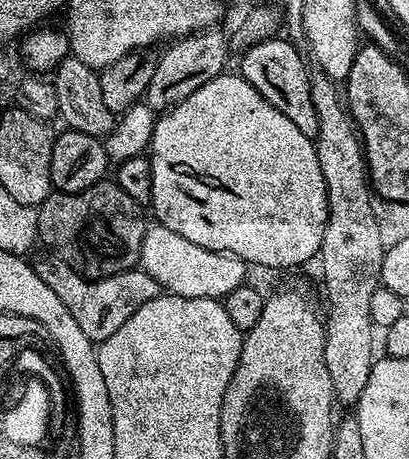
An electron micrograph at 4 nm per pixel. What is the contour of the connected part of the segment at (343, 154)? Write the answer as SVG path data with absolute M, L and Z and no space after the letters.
M317 73L310 78L311 99L315 105L315 113L319 117L319 129L315 146L317 148L317 156L319 157L319 169L323 173L323 181L327 189L327 201L329 202L329 216L327 217L327 229L323 233L323 241L321 242L321 250L319 252L319 260L321 259L321 275L325 278L325 295L329 298L329 315L324 320L325 325L325 356L327 357L327 373L331 373L331 385L333 386L333 398L338 404L349 403L356 405L359 397L363 393L363 388L367 385L367 377L371 377L371 369L375 362L375 354L373 355L373 334L375 328L371 321L371 293L375 293L375 289L381 282L381 270L383 269L383 257L385 256L386 247L379 241L379 227L375 225L375 215L373 213L374 196L371 194L371 184L367 178L367 164L365 161L365 152L363 144L359 138L359 132L351 118L350 112L347 110L346 104L343 102L343 95L337 92L338 84L332 79L328 79L326 75Z

